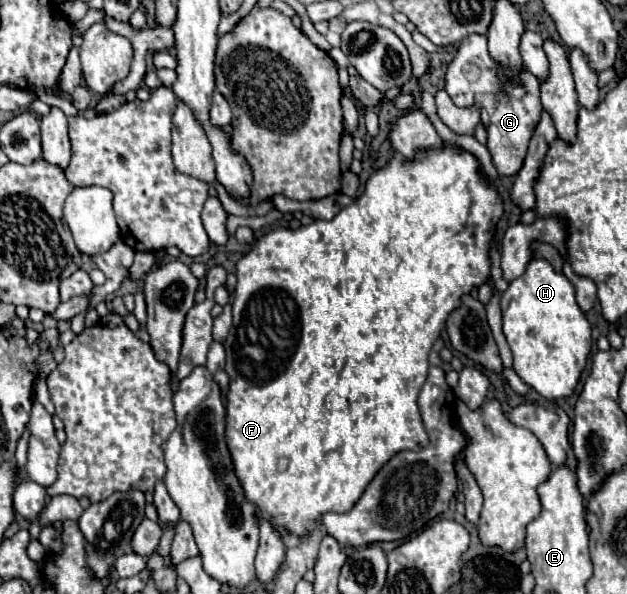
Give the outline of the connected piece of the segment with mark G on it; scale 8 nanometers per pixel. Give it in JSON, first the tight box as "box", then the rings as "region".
{"box":[446,35,542,177],"region":[[[468,35],[452,63],[446,71],[446,93],[452,97],[458,107],[478,105],[482,111],[482,123],[488,129],[488,149],[492,153],[492,161],[500,173],[500,177],[514,177],[518,167],[522,167],[522,159],[526,157],[526,147],[530,143],[530,135],[534,135],[534,127],[538,125],[538,115],[542,115],[540,103],[540,83],[528,71],[522,71],[522,83],[512,83],[500,79],[500,69],[488,55],[486,37],[484,35]]]}

